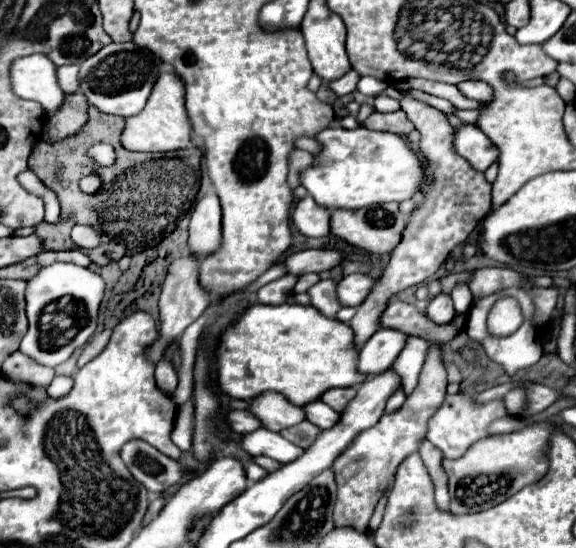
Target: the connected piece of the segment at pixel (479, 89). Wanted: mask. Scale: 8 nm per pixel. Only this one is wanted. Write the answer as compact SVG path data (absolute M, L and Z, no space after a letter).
M466 80L462 84L458 84L460 92L464 92L464 96L480 100L482 104L488 104L494 100L494 90L490 84L482 82L482 80Z

